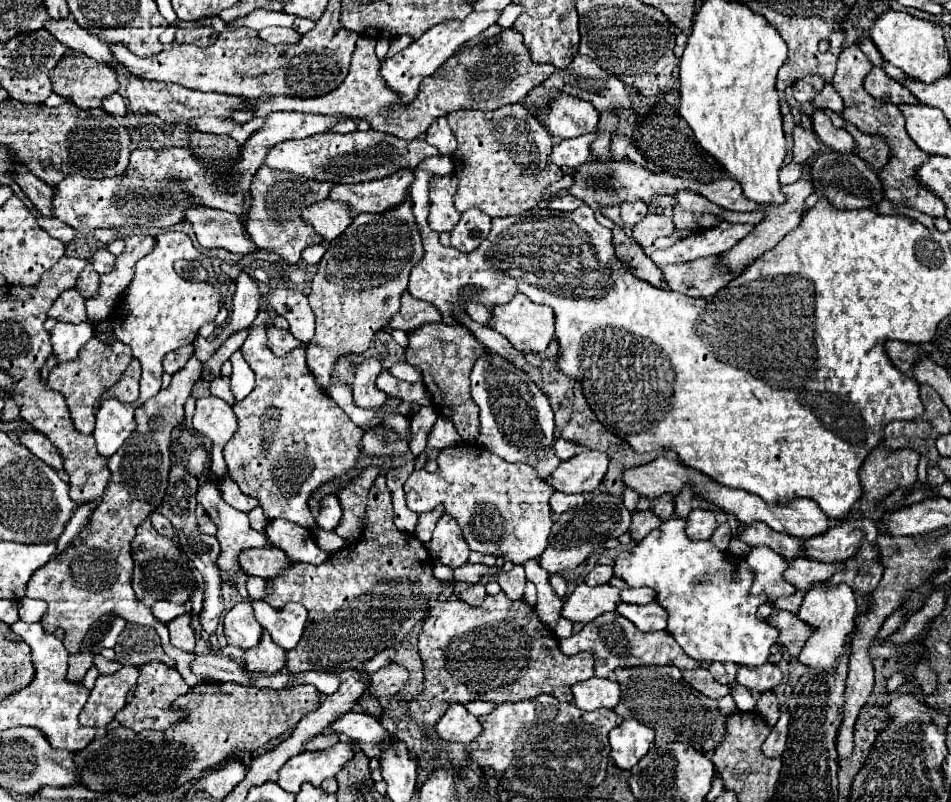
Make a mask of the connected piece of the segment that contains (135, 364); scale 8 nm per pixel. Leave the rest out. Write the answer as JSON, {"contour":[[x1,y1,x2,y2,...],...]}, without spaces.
{"contour":[[133,358,122,378,100,398,100,404,108,398,116,398,120,402,134,402,138,398,138,380,140,380,140,362]]}

